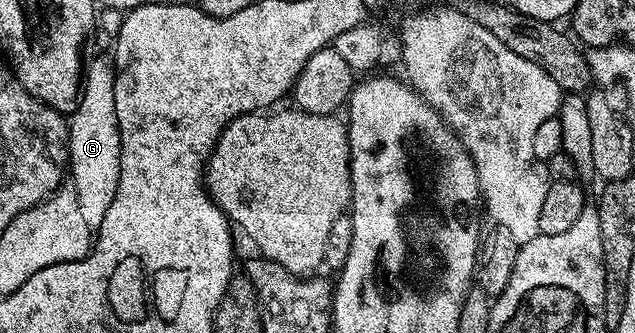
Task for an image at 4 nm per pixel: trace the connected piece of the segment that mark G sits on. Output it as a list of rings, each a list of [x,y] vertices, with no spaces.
[[[96,56],[87,61],[84,69],[84,86],[78,106],[68,120],[68,158],[70,187],[78,198],[78,206],[86,226],[93,230],[102,226],[114,194],[118,194],[118,174],[122,166],[118,114],[114,114],[114,78],[116,65],[113,57]]]

